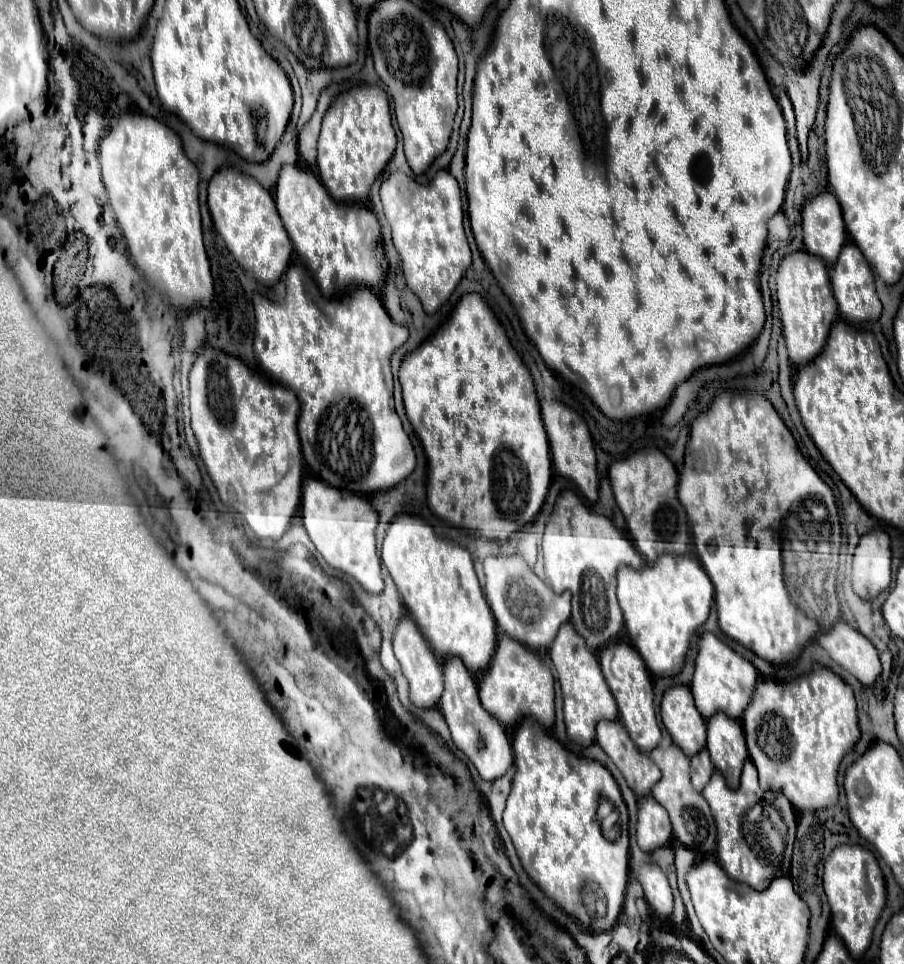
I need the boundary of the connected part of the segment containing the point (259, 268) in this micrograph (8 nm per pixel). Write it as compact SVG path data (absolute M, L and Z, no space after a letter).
M226 165L220 167L210 179L208 207L216 231L224 239L232 257L244 267L244 271L252 273L260 283L278 283L290 261L292 243L286 235L286 229L282 227L272 195L254 177L244 175L240 169Z

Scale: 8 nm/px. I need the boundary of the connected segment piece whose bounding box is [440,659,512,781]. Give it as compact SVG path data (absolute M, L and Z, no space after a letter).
M446 659L444 663L444 693L440 699L440 711L452 731L456 747L474 763L482 779L494 781L510 769L512 747L506 737L506 731L498 723L498 719L492 719L492 715L480 705L476 681L472 679L470 671L462 667L462 659Z

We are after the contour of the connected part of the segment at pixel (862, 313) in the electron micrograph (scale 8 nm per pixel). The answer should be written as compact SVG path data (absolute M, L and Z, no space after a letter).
M846 243L840 251L838 261L830 267L830 281L832 281L832 291L838 301L838 309L848 321L868 321L868 319L878 319L882 313L882 303L876 293L874 285L874 273L870 265L866 263L862 251L854 243Z

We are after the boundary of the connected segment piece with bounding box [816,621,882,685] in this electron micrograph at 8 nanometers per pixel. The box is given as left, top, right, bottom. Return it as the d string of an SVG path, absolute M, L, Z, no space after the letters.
M838 621L816 641L838 665L852 673L862 685L872 685L878 679L882 671L878 651L858 629L850 627L844 621Z

